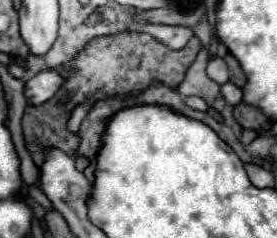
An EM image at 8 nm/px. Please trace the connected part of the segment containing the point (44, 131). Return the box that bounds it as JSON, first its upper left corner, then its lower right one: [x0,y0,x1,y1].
[22,32,202,166]

